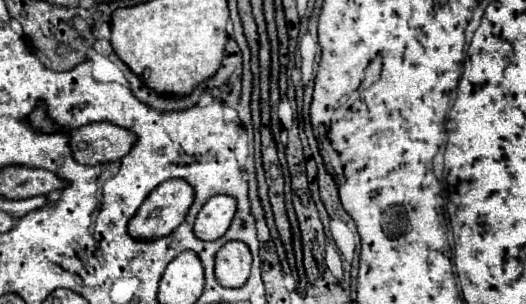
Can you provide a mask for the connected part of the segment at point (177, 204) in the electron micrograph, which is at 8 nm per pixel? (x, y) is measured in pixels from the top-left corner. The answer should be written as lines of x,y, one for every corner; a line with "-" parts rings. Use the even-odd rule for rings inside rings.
166,180
158,188
154,188
148,198
142,202
138,212
130,218
128,222
128,234
134,240
158,240
168,236
182,220
186,218
188,208
194,202
194,192
192,186
186,180

